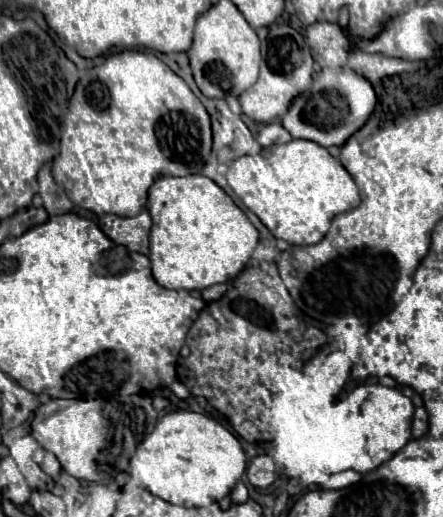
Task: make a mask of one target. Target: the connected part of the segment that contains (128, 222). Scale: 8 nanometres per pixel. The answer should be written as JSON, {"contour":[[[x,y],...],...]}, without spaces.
{"contour":[[[148,210],[140,212],[134,218],[106,214],[100,220],[100,228],[116,244],[130,248],[132,252],[148,254],[148,236],[150,236],[150,228],[152,228],[152,220],[150,220]]]}

